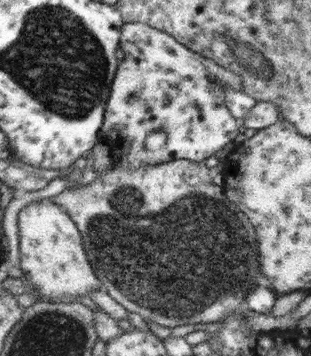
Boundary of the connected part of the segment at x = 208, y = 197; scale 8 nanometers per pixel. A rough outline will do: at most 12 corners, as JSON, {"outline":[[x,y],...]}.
{"outline":[[203,161],[113,165],[53,203],[126,312],[245,307],[253,225]]}

